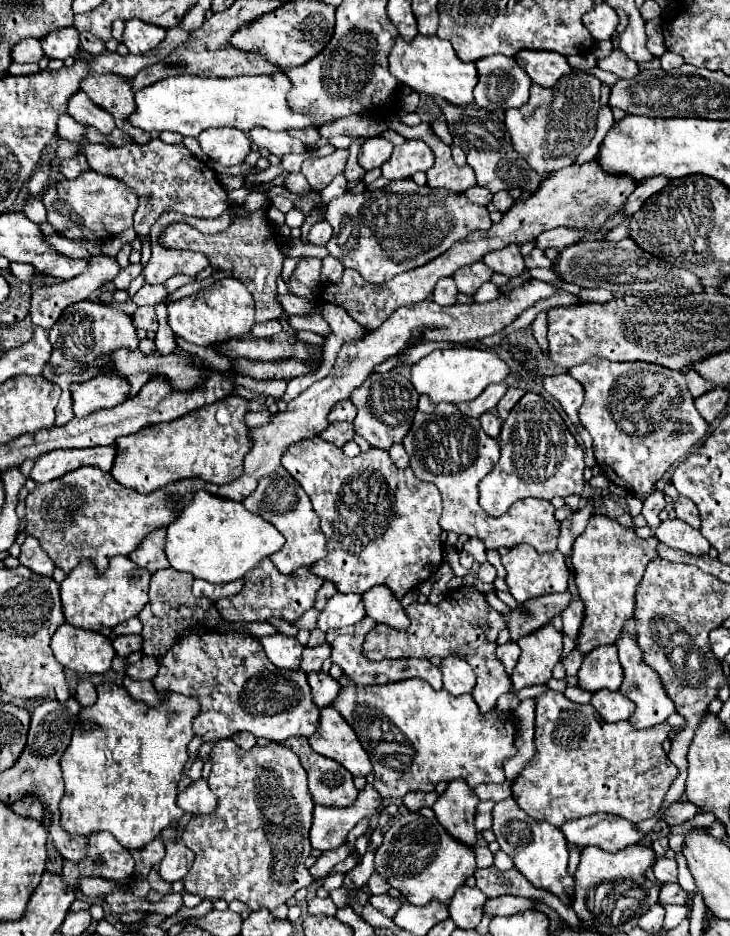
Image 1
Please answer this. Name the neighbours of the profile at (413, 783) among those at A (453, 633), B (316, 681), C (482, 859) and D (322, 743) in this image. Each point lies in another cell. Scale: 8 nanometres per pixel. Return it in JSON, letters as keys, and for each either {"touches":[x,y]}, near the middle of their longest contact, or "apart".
{"A":{"touches":[478,707]},"B":{"touches":[335,697]},"C":"apart","D":{"touches":[355,735]}}

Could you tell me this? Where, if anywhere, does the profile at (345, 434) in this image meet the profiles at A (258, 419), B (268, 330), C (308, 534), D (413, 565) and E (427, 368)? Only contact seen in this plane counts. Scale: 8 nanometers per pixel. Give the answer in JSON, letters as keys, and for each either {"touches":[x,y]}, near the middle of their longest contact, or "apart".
{"A":"apart","B":"apart","C":"apart","D":{"touches":[329,442]},"E":"apart"}

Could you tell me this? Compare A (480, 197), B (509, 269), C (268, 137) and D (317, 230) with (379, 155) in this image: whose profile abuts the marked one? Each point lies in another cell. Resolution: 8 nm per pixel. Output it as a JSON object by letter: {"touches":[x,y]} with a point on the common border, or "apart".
{"A":"apart","B":"apart","C":"apart","D":"apart"}

